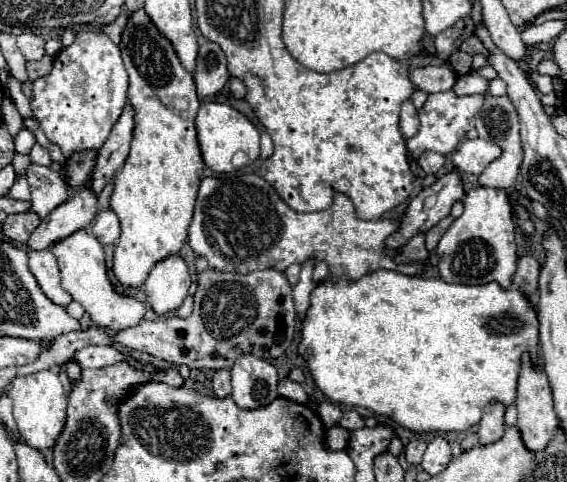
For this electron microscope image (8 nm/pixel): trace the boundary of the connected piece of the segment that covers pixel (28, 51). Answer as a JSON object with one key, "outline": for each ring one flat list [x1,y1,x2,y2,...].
{"outline":[[21,34,17,38,17,48,27,60,41,60,45,56,45,40,35,34]]}

